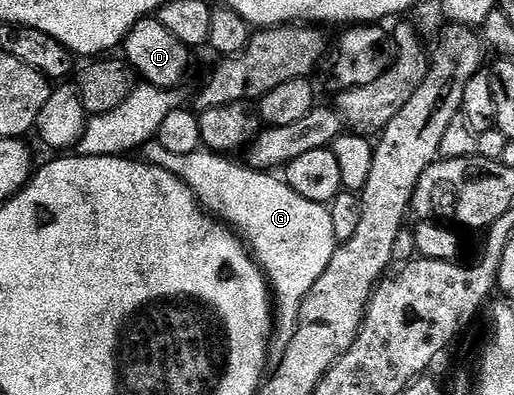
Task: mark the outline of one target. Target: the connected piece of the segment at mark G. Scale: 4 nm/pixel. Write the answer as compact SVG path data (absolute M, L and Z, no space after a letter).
M145 82L132 86L117 109L88 118L85 133L81 133L75 142L74 154L81 157L127 157L144 146L142 158L146 162L173 172L195 195L204 211L238 232L255 256L273 292L273 311L277 316L273 347L282 353L295 336L303 298L313 285L317 285L317 277L325 273L335 252L337 240L333 233L333 217L324 204L305 201L305 197L293 193L278 174L254 171L242 162L234 163L231 160L234 158L226 154L206 149L193 153L169 153L165 145L152 141L158 136L161 121L181 106L179 93L175 89L154 87Z

